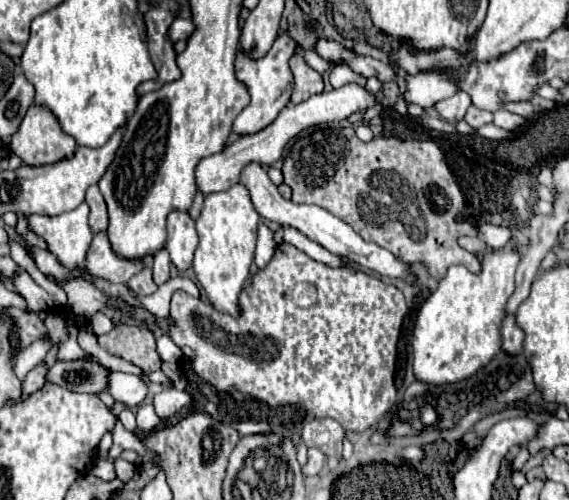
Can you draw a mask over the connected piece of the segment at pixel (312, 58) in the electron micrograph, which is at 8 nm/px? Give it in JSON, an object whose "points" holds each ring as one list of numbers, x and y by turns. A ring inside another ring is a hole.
{"points":[[297,47,297,53,301,53,301,55,305,57,305,61,307,61,315,71,319,71,319,73,323,73,323,71,327,71,327,69,333,69,335,65,341,65,341,63,343,63,343,61,327,61,327,59,319,57,315,51,303,51,301,47]]}

